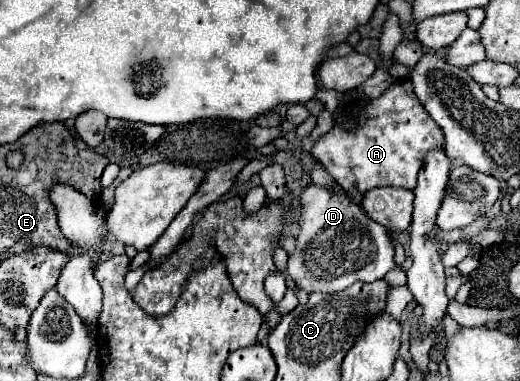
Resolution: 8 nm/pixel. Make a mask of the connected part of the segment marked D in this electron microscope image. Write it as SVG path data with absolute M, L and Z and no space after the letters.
M308 185L302 195L300 235L296 237L296 253L288 257L288 275L300 289L312 291L344 291L356 281L382 279L394 263L394 247L388 231L368 219L360 205L352 203L346 193L330 193L324 187Z

